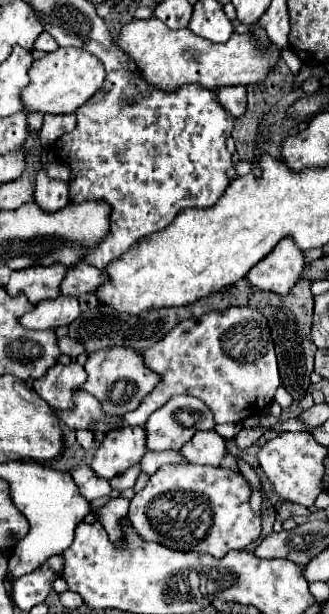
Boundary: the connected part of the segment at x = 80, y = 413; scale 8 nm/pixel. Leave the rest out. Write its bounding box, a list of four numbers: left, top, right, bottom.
[55,391,105,431]

